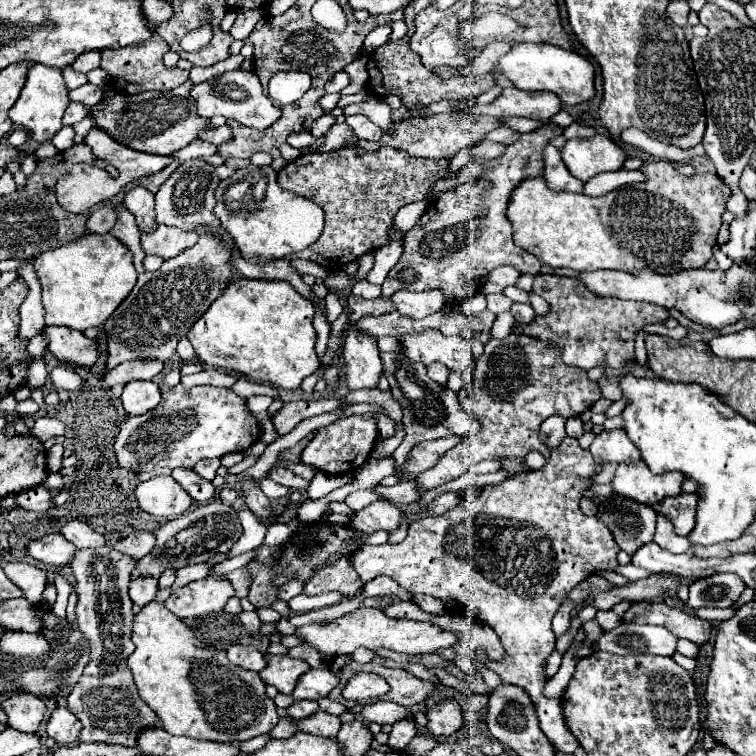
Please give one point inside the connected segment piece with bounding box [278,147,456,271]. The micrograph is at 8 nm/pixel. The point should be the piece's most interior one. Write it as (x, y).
(360, 192)

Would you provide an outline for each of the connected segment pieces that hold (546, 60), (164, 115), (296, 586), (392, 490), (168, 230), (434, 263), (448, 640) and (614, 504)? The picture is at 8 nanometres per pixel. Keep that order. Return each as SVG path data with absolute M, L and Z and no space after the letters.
M518 43L500 57L498 69L522 91L550 91L556 93L562 105L578 105L596 97L594 91L594 65L582 55L548 45L548 43Z
M190 81L178 85L172 91L144 91L138 95L122 95L116 93L112 97L104 97L98 105L90 107L90 117L94 125L106 131L116 141L124 143L134 151L154 153L154 155L172 155L174 151L186 147L190 141L198 137L198 131L206 129L206 119L196 115L196 103L186 93Z
M292 579L284 584L278 594L278 599L289 602L293 597L302 594L304 581Z
M400 481L394 487L376 487L376 493L380 497L390 499L396 505L404 505L404 503L418 503L422 499L422 491L418 489L418 483L414 481Z
M158 225L152 233L142 233L142 247L148 255L158 255L162 259L172 259L180 255L180 251L190 249L196 245L198 233L196 231L184 231L178 227L166 227Z
M546 123L540 129L522 135L516 143L506 147L504 155L484 163L488 169L484 169L476 181L460 185L456 191L448 191L432 201L420 221L406 233L404 255L386 277L382 297L392 297L400 289L442 289L446 301L454 305L464 303L470 295L478 293L480 277L494 267L512 265L520 273L538 275L542 263L512 241L512 225L506 217L506 207L510 193L522 179L542 175L544 161L540 161L540 153L550 137L556 137L562 131L564 129L556 123Z
M360 607L354 613L344 615L328 625L304 625L298 629L298 635L304 637L308 645L316 647L320 653L330 657L350 655L358 647L366 647L372 651L378 647L386 647L386 649L392 649L398 653L410 653L410 655L434 653L434 651L452 647L458 639L456 633L444 631L438 625L424 623L424 621L410 621L410 619L388 619L380 609L366 609L366 607Z
M594 491L586 493L588 499L592 499L596 507L596 517L612 529L612 535L618 537L620 533L630 533L630 537L616 539L622 551L626 551L630 557L640 549L640 545L646 545L654 537L654 525L656 525L656 513L648 505L640 505L638 501L620 497L612 493L610 497L600 497Z

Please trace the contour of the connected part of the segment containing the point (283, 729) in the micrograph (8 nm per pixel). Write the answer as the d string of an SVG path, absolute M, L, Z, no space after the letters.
M286 715L286 717L282 717L280 723L270 731L270 735L276 737L276 739L288 739L288 737L292 737L292 735L298 733L298 731L300 731L298 721L292 719L290 715Z

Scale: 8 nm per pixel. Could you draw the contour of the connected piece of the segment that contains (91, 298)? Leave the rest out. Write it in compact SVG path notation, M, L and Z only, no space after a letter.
M110 233L106 235L84 235L60 249L52 249L34 259L34 267L38 269L38 279L42 285L42 305L46 309L46 325L64 325L76 331L84 331L88 327L100 327L116 307L130 295L136 285L136 269L132 265L132 253Z

